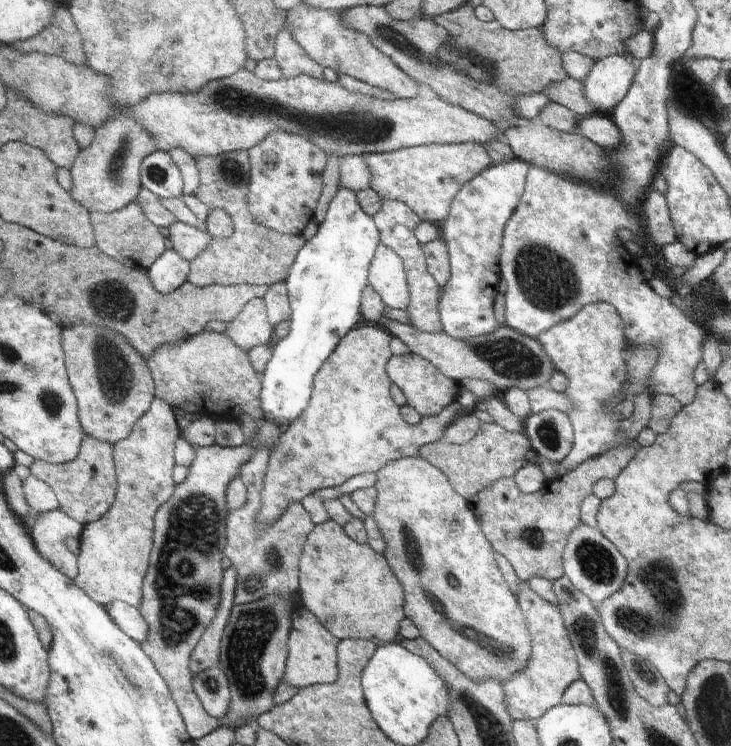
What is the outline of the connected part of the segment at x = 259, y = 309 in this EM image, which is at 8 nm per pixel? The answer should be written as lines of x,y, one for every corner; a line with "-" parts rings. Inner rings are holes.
253,298
246,302
224,333
246,352
255,346
267,345
273,337
274,326
268,320
264,299

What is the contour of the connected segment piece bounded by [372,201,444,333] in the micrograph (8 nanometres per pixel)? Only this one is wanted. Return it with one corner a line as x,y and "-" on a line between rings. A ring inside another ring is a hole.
384,201
380,207
380,212
375,214
372,220
380,232
379,239
381,242
394,250
404,262
407,287
410,293
410,302
406,311
410,315
412,326
427,333
444,332
439,315
440,286
427,269
421,244
414,234
417,224
421,221
420,217
403,202

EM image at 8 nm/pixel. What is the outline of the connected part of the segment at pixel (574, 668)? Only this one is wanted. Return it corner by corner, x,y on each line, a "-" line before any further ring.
521,582
519,594
517,596
524,620
527,624
529,637
531,638
530,658
525,662
524,668
511,674
510,678
503,684
507,711
514,721
531,721
546,714
550,708
561,704
564,691
572,682
581,678
579,664
573,651
573,646
564,626
563,616
558,606
554,607
551,603
542,599
537,593
532,591
528,582

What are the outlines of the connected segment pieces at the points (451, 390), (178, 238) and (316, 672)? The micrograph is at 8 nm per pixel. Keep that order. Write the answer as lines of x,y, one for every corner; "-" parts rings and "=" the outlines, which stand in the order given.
417,354
392,355
385,369
391,382
403,392
406,404
415,408
421,417
438,414
457,399
461,384
444,376
431,362
=
173,222
168,227
169,238
168,243
177,253
180,253
182,258
185,258
189,263
192,259
200,254
210,242
213,242
211,234
206,230
200,230
183,222
=
300,607
292,622
288,658
282,682
297,689
334,682
338,678
336,654
340,641
324,626
323,622
320,622
320,619
311,610

